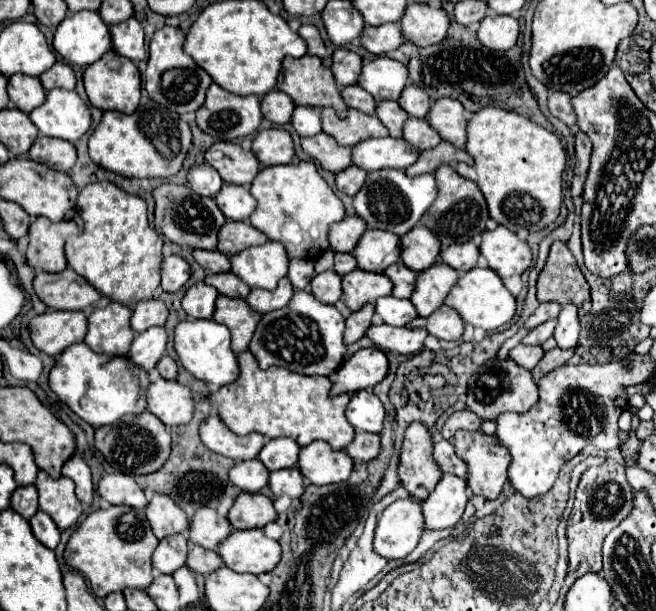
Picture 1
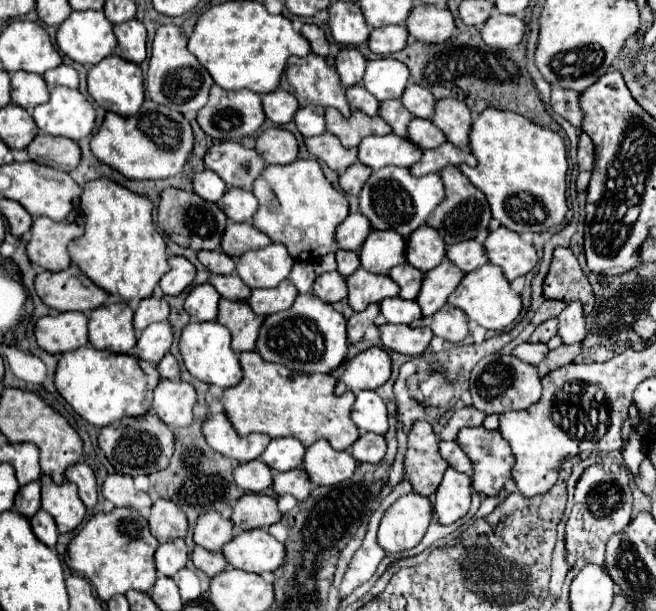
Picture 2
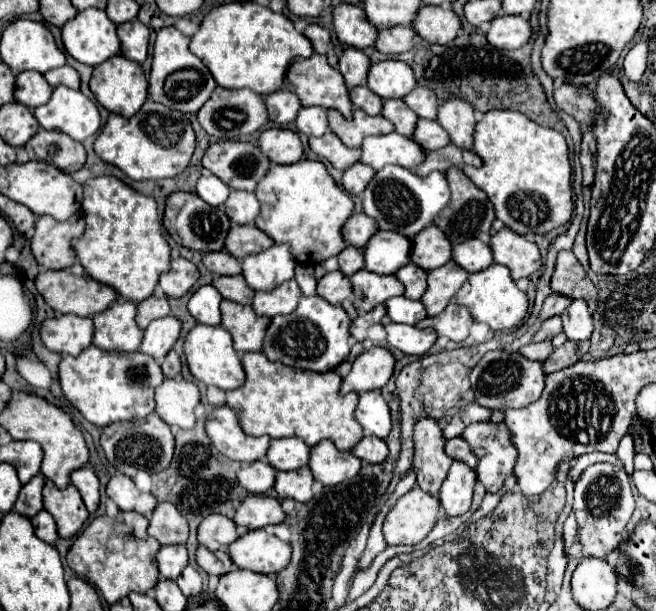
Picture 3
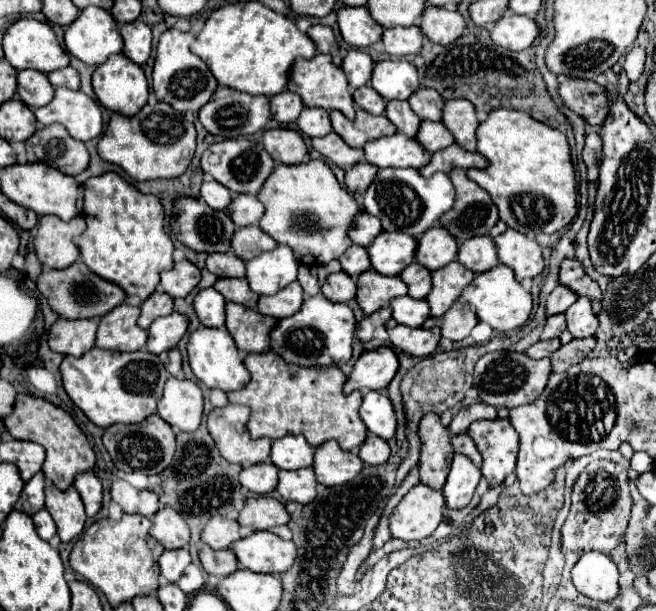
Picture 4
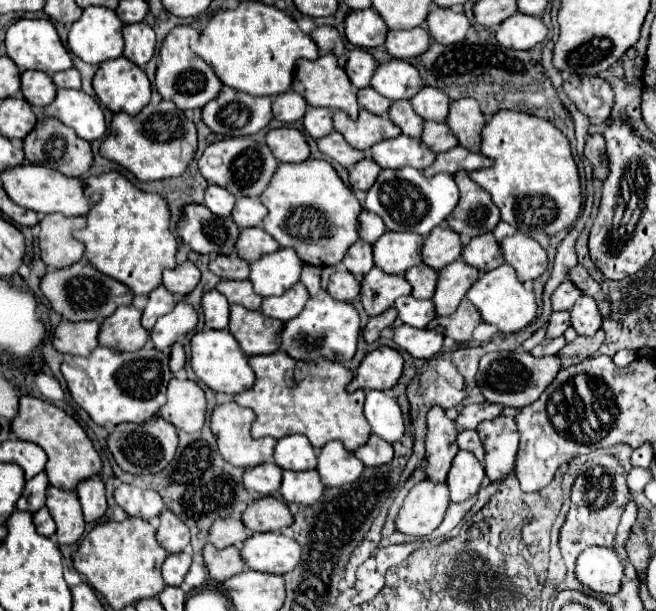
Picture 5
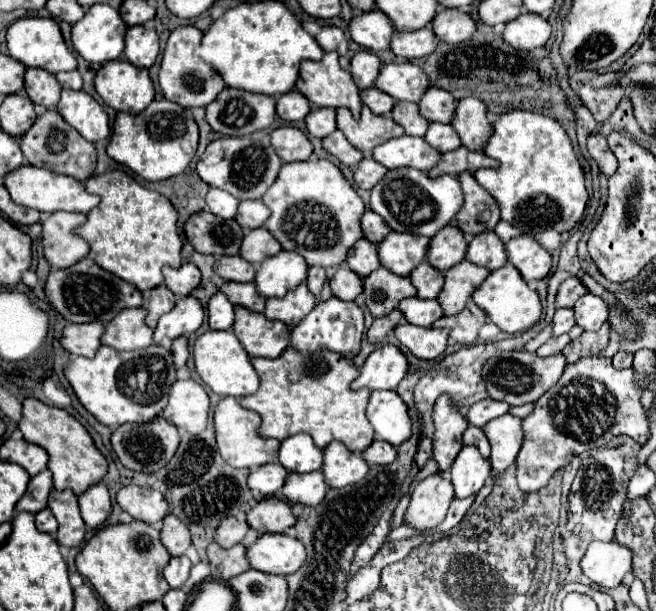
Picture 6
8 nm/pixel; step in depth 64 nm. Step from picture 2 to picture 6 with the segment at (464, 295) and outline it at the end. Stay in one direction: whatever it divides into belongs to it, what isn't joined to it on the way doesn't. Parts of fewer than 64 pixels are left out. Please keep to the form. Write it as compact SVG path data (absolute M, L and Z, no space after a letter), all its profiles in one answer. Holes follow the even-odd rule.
M512 264L492 270L490 276L480 284L480 288L476 288L472 300L480 308L484 308L488 318L506 334L522 334L522 332L530 330L542 318L542 304L540 304L538 292L528 288L528 284L520 276L518 268L514 268Z

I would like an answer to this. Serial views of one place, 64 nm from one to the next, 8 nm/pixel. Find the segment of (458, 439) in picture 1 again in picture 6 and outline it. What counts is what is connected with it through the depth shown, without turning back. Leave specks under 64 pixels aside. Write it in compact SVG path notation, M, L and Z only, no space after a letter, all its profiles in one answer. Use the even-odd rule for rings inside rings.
M504 414L484 426L484 432L490 440L492 454L490 464L496 474L510 468L520 452L520 444L524 442L524 430L522 430L522 418Z

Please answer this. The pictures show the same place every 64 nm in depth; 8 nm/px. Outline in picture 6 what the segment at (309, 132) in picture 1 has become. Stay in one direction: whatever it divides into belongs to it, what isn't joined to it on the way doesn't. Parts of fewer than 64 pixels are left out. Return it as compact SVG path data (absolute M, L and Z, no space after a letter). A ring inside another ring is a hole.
M312 108L306 116L306 126L312 136L324 138L336 130L336 112L334 108Z

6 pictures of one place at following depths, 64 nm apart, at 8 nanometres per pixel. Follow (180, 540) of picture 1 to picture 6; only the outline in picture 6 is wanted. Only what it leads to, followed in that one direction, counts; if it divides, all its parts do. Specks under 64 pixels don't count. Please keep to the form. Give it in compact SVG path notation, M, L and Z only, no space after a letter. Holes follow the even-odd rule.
M178 556L178 558L172 558L168 562L168 568L164 568L164 578L168 580L170 588L182 588L190 576L190 560L188 556Z

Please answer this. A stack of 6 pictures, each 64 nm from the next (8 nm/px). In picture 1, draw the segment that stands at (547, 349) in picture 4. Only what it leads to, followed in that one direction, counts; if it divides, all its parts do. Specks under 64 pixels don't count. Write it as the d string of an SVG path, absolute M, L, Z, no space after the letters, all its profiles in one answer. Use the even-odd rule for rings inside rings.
M518 344L516 348L510 350L510 358L512 358L516 364L520 364L520 366L524 366L524 368L530 368L530 370L538 364L538 360L540 360L542 356L544 356L542 346Z

